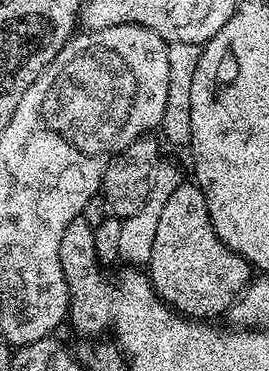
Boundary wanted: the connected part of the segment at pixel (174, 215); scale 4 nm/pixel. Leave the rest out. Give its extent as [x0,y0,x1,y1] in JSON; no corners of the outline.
[148,182,252,322]

